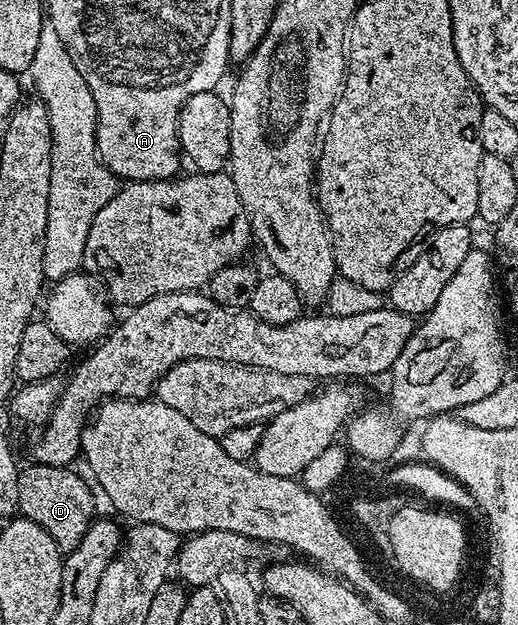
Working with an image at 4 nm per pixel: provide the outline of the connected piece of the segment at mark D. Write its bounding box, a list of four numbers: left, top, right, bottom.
[18,462,96,553]

